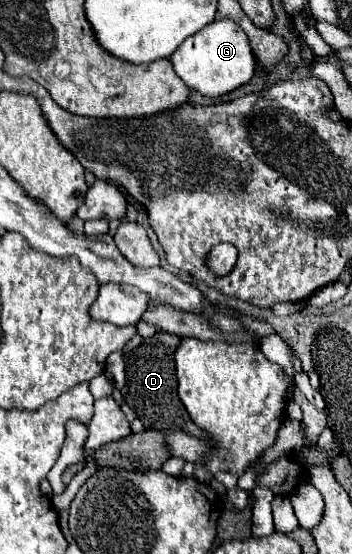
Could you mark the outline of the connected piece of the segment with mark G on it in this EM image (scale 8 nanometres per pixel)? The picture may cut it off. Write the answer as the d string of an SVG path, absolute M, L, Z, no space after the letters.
M218 18L194 36L186 38L186 42L174 50L170 62L176 74L188 84L188 88L198 90L208 98L224 96L254 76L254 54L250 52L248 38L242 28L228 18Z

